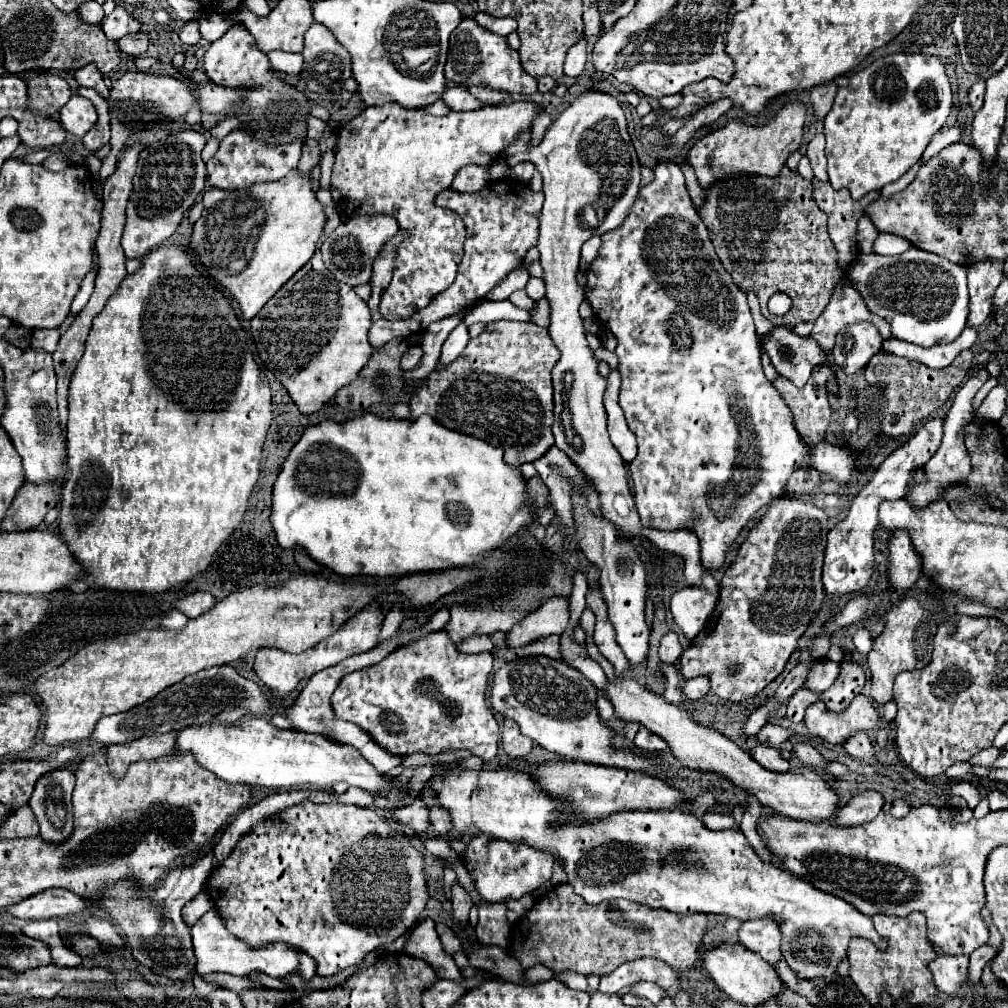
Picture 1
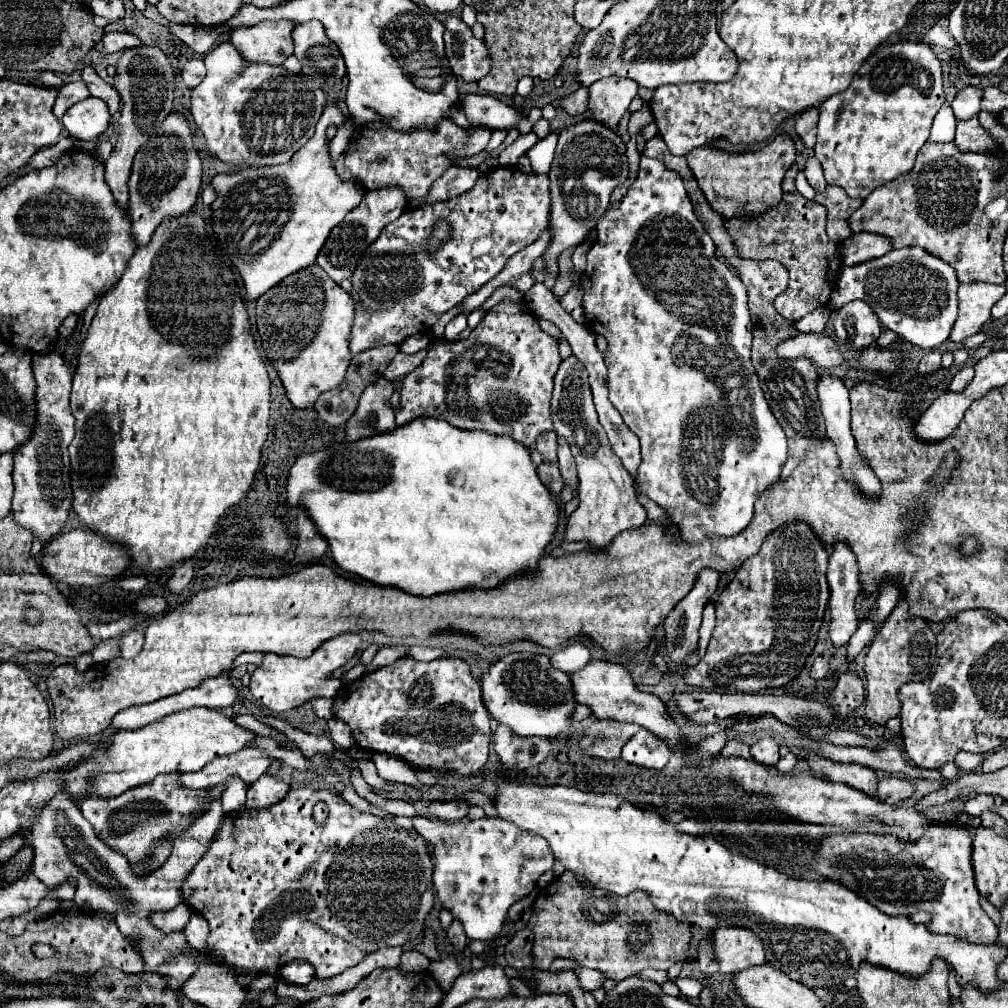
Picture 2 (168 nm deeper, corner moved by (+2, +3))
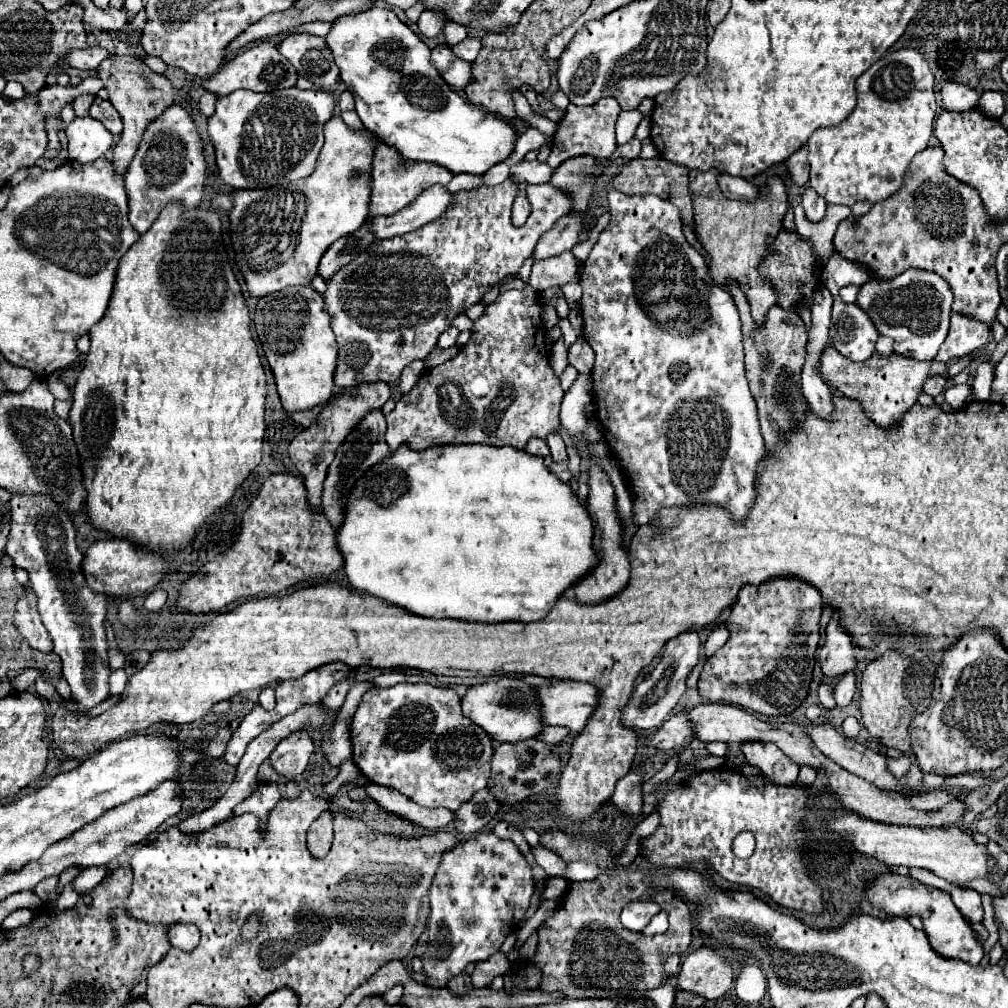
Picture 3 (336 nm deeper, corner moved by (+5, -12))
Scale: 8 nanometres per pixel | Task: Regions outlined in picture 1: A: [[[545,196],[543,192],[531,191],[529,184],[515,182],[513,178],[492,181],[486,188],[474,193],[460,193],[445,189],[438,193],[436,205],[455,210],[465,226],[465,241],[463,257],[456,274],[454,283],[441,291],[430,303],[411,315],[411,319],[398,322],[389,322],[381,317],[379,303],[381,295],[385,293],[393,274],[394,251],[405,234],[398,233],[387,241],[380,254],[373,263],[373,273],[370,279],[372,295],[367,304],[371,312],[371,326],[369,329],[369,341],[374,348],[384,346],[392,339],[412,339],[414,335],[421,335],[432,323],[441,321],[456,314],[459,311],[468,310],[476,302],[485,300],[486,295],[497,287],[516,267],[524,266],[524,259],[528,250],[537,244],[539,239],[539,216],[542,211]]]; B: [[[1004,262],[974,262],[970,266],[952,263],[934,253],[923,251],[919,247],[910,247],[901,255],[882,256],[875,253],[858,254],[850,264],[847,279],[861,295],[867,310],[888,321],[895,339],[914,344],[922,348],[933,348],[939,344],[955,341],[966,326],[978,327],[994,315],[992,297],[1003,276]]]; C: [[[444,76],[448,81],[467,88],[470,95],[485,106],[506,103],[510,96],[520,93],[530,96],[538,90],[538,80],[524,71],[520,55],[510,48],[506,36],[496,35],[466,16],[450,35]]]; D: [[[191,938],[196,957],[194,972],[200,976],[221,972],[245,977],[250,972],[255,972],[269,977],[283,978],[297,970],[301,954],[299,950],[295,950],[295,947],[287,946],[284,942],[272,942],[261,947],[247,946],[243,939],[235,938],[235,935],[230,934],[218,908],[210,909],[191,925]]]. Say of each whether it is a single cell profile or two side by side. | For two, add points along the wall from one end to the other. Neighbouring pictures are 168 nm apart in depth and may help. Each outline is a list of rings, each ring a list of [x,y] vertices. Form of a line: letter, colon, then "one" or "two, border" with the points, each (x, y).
A: one
B: two, border (967, 266), (968, 296), (967, 325)
C: two, border (467, 88), (472, 85), (482, 86), (486, 89), (503, 91), (509, 96)
D: one

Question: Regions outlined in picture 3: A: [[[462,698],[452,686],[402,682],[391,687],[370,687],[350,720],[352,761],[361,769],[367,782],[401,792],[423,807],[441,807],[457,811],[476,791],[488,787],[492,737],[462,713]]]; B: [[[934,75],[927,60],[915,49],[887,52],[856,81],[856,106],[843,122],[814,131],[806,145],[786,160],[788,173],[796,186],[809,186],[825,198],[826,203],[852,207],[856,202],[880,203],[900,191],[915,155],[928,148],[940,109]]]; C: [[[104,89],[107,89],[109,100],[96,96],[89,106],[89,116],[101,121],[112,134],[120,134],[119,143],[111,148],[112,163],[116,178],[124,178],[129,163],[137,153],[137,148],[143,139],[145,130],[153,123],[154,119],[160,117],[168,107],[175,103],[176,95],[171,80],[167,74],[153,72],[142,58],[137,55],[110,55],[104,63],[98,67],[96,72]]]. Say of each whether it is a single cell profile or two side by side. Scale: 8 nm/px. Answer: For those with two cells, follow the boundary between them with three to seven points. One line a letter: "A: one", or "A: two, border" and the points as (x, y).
A: one
B: two, border (806, 144), (809, 166), (807, 185)
C: two, border (109, 100), (120, 116), (122, 123), (120, 133)

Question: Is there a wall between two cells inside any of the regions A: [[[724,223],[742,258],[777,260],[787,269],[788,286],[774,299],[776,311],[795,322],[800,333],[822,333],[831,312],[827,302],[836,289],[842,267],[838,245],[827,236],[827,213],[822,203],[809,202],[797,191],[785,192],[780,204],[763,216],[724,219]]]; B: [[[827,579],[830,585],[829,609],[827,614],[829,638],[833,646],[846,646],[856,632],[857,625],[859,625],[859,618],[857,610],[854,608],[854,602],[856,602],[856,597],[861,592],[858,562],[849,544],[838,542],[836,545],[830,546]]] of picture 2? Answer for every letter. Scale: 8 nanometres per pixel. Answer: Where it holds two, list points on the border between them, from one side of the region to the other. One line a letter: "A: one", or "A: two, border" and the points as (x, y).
A: two, border (826, 305), (815, 307), (795, 322)
B: one

